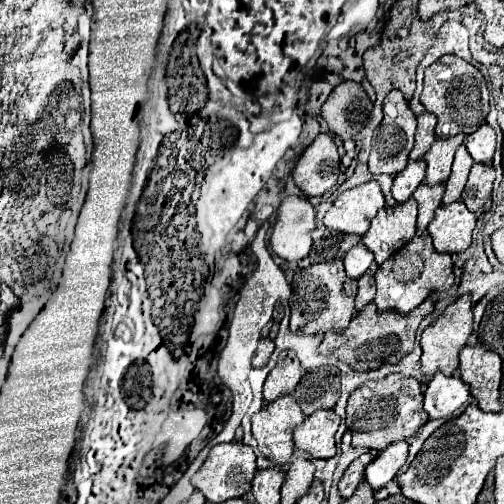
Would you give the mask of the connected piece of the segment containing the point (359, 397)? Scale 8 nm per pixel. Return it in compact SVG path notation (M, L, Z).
M390 374L378 382L366 382L356 388L346 406L346 424L352 430L352 444L356 448L384 450L392 442L414 436L428 422L428 414L422 408L422 388L414 378Z

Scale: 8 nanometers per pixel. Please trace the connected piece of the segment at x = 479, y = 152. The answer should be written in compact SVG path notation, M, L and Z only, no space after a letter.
M488 124L480 126L480 130L476 130L474 134L470 134L466 138L466 148L468 148L470 156L474 158L474 162L492 164L494 148L496 148L496 134L494 134L494 130Z

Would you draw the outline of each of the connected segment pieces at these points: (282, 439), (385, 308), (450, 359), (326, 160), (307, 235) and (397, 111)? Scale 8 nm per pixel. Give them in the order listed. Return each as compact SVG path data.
M292 396L278 398L256 412L252 416L252 436L258 442L260 454L274 464L286 464L294 450L292 432L304 418L306 416Z
M416 234L404 248L400 248L392 258L388 258L382 266L378 266L376 278L376 298L374 304L378 312L400 312L408 314L416 306L420 306L432 292L450 290L454 284L452 258L450 254L440 254L432 246L432 238L428 234Z
M460 296L456 302L452 302L444 314L430 324L424 332L422 332L422 358L420 358L420 372L426 378L432 378L436 372L444 372L446 376L452 376L454 370L458 368L458 352L460 348L466 346L468 336L472 334L472 304L470 304L470 296Z
M320 134L300 156L294 168L294 182L306 198L320 198L340 176L340 156L336 152L334 138Z
M288 196L278 208L270 246L274 254L286 262L298 262L308 256L312 248L312 232L316 228L314 208L306 198Z
M392 90L384 98L384 120L374 132L372 140L372 152L368 160L368 170L370 174L390 174L396 176L398 172L404 170L408 164L408 154L414 146L414 132L416 132L416 116L408 108L408 102L404 100L400 90Z

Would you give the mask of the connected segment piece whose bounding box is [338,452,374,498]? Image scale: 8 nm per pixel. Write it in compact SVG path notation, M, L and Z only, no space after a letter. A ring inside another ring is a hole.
M368 452L368 454L364 454L364 456L356 458L356 460L348 466L348 470L344 472L344 476L342 476L340 484L338 484L338 490L340 490L340 494L342 494L344 498L350 498L350 496L354 494L354 490L358 488L358 484L364 480L364 470L366 470L366 466L368 466L372 460L374 460L374 454Z

